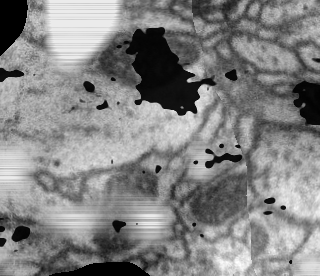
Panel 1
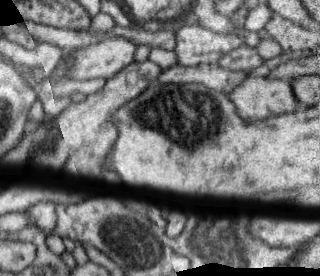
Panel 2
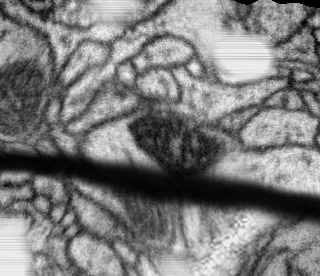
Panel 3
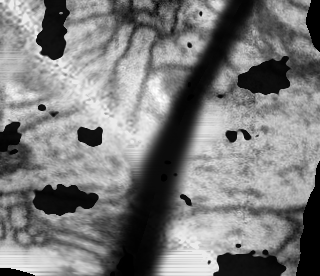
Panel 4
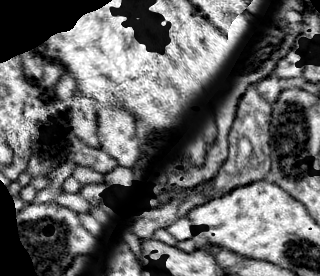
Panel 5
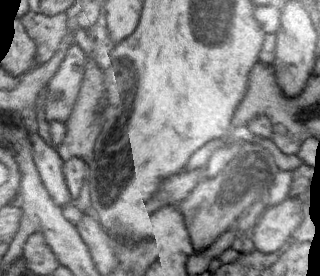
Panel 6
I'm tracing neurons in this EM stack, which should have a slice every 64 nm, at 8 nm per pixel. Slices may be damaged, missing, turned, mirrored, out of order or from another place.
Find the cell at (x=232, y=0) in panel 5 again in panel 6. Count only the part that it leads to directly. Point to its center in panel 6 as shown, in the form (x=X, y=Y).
(x=299, y=41)

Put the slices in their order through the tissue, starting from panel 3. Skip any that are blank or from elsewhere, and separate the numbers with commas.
3, 6, 2, 1, 4, 5

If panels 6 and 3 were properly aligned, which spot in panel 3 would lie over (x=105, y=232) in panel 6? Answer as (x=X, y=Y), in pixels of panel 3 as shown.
(x=106, y=128)

